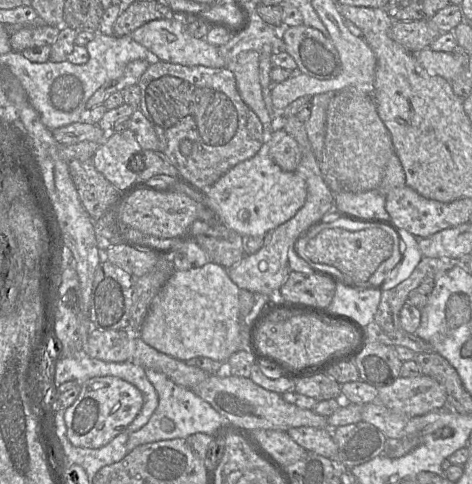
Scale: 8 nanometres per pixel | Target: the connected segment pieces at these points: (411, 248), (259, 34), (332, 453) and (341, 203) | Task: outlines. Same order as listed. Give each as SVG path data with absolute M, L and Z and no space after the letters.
M397 228L397 232L400 236L402 260L385 279L383 290L391 289L406 280L424 257L414 235L405 229Z
M251 14L248 28L238 35L231 36L226 44L219 46L219 54L228 64L233 64L240 53L260 53L264 46L270 46L273 54L283 52L282 29L265 23L258 14Z
M301 426L290 428L287 433L308 452L314 452L329 459L336 458L338 446L333 439L330 428Z
M378 188L357 193L334 193L334 208L362 217L390 219L385 208L385 195Z

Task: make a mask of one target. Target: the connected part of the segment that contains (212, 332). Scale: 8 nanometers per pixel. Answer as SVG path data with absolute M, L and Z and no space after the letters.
M209 262L200 268L176 270L153 298L138 335L152 348L178 360L207 357L227 362L239 349L245 349L242 347L239 294L240 288L221 265Z

